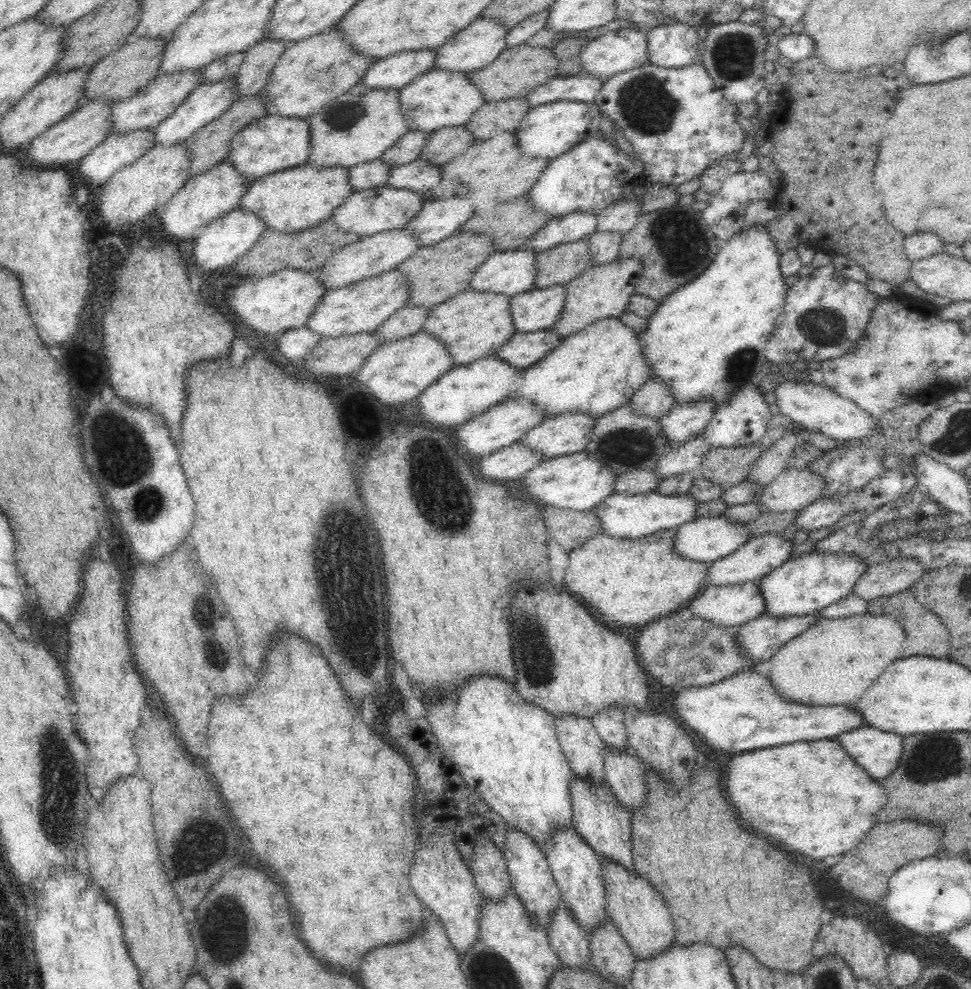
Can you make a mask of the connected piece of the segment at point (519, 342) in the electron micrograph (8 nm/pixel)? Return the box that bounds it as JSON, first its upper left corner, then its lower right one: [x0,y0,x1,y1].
[495,330,560,369]

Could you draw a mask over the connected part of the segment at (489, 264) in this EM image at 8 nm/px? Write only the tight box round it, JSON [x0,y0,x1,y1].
[467,248,536,297]

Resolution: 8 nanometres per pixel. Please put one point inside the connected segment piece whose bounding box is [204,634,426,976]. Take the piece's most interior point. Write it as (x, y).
(329, 803)

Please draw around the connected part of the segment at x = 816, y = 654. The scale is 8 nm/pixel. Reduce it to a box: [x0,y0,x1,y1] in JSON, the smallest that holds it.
[766,612,906,706]

